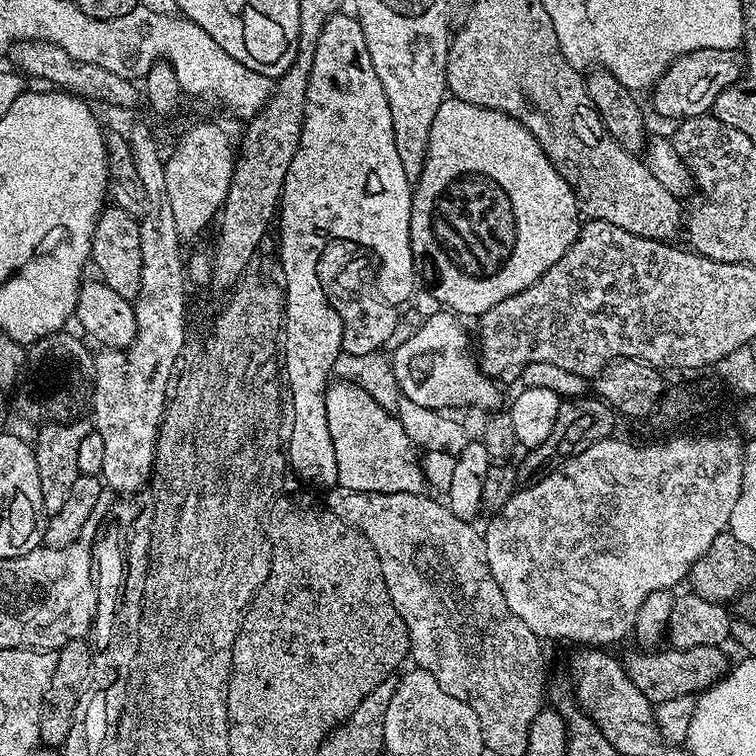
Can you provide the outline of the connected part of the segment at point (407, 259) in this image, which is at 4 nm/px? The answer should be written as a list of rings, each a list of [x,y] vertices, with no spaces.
[[[337,14],[331,16],[322,26],[322,34],[318,37],[318,46],[314,50],[314,66],[310,70],[310,82],[306,86],[306,110],[302,122],[302,138],[298,142],[298,150],[294,154],[294,162],[290,162],[290,170],[286,170],[284,189],[280,195],[280,207],[278,209],[278,225],[280,224],[280,268],[284,271],[284,280],[288,283],[289,297],[296,296],[300,292],[300,284],[296,279],[301,276],[308,280],[318,272],[318,260],[316,264],[316,244],[324,244],[327,240],[339,242],[349,240],[359,244],[367,250],[377,261],[384,263],[382,279],[379,281],[381,292],[386,302],[397,306],[403,306],[412,296],[412,291],[418,285],[418,273],[416,264],[412,261],[410,250],[410,214],[412,213],[413,181],[406,178],[406,172],[402,170],[402,162],[398,159],[398,149],[394,146],[394,122],[390,114],[390,102],[386,102],[386,90],[382,90],[382,82],[378,82],[378,74],[374,74],[374,62],[370,62],[370,50],[366,50],[366,34],[362,34],[362,26],[355,15]]]

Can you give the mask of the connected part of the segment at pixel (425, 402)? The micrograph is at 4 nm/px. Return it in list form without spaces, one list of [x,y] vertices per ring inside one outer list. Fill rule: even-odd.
[[[436,310],[413,336],[406,337],[397,346],[396,353],[391,353],[394,378],[403,399],[437,410],[476,406],[490,412],[500,406],[501,387],[481,371],[460,324],[463,324],[461,317],[447,310]]]

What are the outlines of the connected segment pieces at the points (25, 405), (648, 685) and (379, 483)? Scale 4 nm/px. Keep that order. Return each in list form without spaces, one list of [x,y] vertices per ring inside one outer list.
[[[61,330],[28,348],[28,363],[16,396],[20,412],[35,426],[71,424],[89,411],[94,391],[94,352],[68,330]]]
[[[711,644],[710,646],[694,646],[693,648],[673,648],[665,647],[665,652],[661,650],[636,650],[640,652],[632,652],[626,659],[626,667],[628,669],[628,677],[634,682],[634,686],[638,686],[638,690],[642,690],[642,694],[646,694],[646,698],[652,701],[653,705],[666,702],[670,698],[678,698],[679,696],[692,696],[705,692],[708,688],[713,688],[720,680],[723,680],[730,671],[730,663],[728,664],[728,656],[723,651],[723,647]]]
[[[332,382],[324,393],[326,422],[330,426],[330,438],[334,442],[334,458],[338,462],[339,487],[355,492],[381,492],[382,494],[421,494],[425,491],[424,471],[420,465],[418,449],[402,430],[399,416],[387,412],[356,384]]]

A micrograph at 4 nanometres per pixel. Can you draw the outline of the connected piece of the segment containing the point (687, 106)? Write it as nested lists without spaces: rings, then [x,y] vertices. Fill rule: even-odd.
[[[694,50],[679,56],[665,72],[656,79],[650,89],[652,108],[671,122],[679,122],[689,116],[703,116],[711,109],[713,102],[730,85],[740,81],[744,70],[741,53],[730,50]]]

